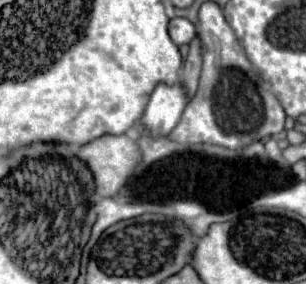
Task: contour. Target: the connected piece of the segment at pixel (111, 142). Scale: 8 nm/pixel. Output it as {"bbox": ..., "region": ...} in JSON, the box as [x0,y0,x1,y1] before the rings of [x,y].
{"bbox":[79,134,141,196],"region":[[[105,134],[79,150],[79,158],[91,166],[99,196],[115,196],[133,176],[141,162],[139,144],[125,134]]]}

